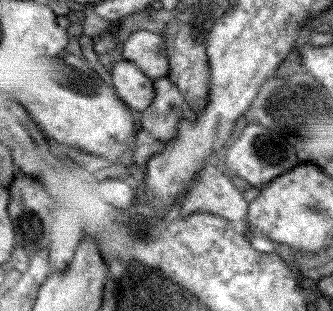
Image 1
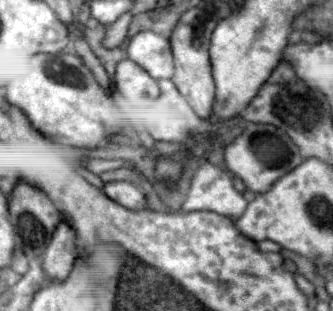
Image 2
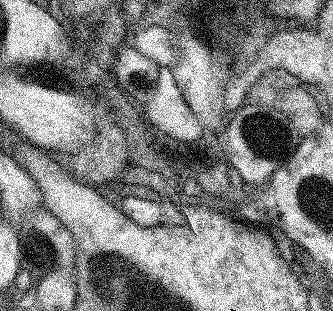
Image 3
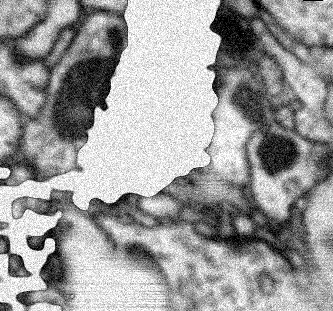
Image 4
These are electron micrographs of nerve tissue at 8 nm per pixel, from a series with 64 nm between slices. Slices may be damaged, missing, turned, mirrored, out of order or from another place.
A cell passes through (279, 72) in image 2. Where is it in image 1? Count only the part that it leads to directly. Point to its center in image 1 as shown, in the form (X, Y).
(291, 65)

